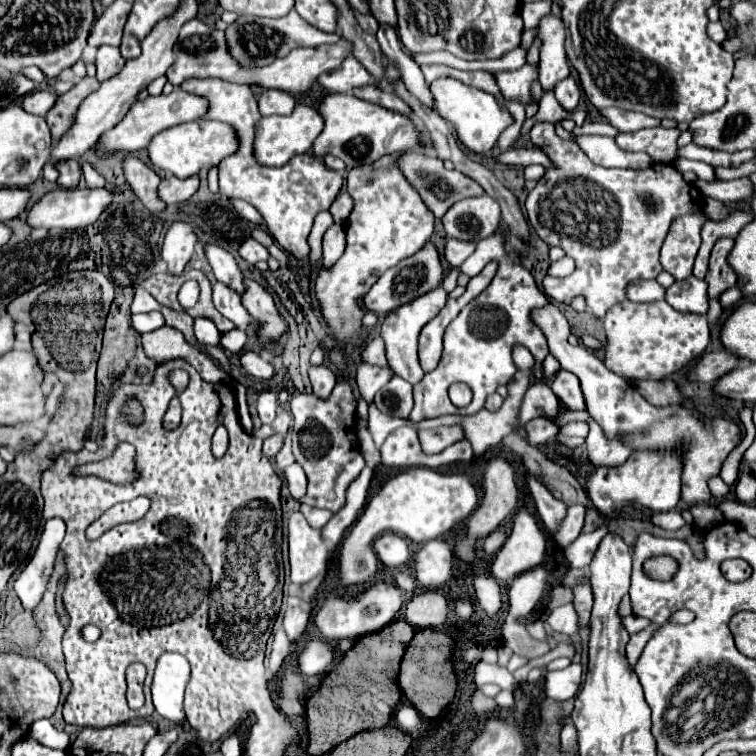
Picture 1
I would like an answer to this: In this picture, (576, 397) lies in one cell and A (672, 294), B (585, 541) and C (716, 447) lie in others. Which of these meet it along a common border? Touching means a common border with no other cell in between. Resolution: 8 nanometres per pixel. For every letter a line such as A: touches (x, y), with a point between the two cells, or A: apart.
A: apart
B: apart
C: touches (579, 385)

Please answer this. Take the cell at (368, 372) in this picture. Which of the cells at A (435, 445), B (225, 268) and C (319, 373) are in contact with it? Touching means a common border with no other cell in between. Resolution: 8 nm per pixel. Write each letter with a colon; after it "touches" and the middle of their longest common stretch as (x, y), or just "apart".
A: apart
B: apart
C: apart

